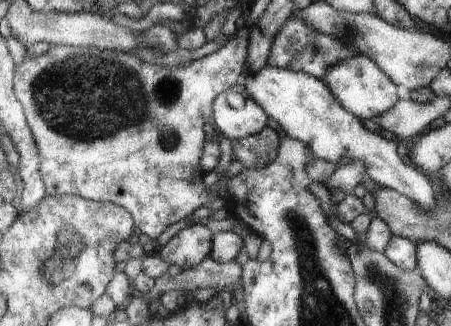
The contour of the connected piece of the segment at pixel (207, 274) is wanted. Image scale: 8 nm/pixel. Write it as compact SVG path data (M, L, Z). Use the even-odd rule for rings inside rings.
M207 256L193 268L185 269L173 278L165 273L154 278L153 287L146 292L146 298L143 300L149 305L150 302L157 300L161 294L169 290L193 291L215 286L220 286L220 288L231 286L233 290L239 290L241 288L240 274L240 265L234 259L219 264Z

